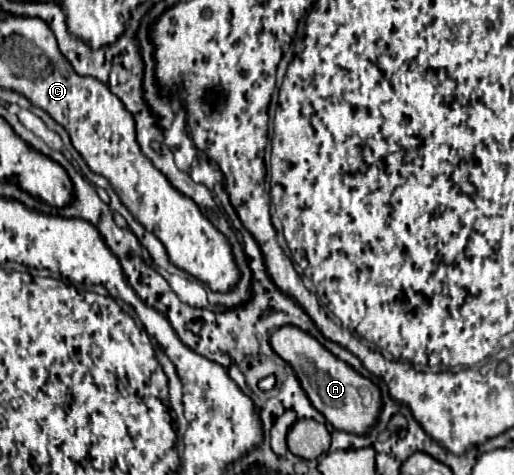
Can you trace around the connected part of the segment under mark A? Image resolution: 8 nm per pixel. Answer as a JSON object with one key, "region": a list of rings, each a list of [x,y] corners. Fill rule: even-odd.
{"region":[[[296,326],[280,328],[280,330],[272,332],[270,344],[276,350],[276,354],[292,366],[292,370],[294,370],[296,378],[300,380],[300,386],[306,392],[306,396],[310,398],[312,406],[320,414],[324,414],[324,418],[334,428],[338,428],[342,432],[354,432],[354,434],[362,434],[362,432],[370,430],[370,424],[374,424],[374,420],[378,418],[380,390],[368,378],[360,376],[352,366],[348,366],[346,362],[342,362],[334,354],[330,354],[314,336],[306,334],[304,330],[296,328]],[[360,388],[368,388],[372,392],[370,406],[362,404]]]}

